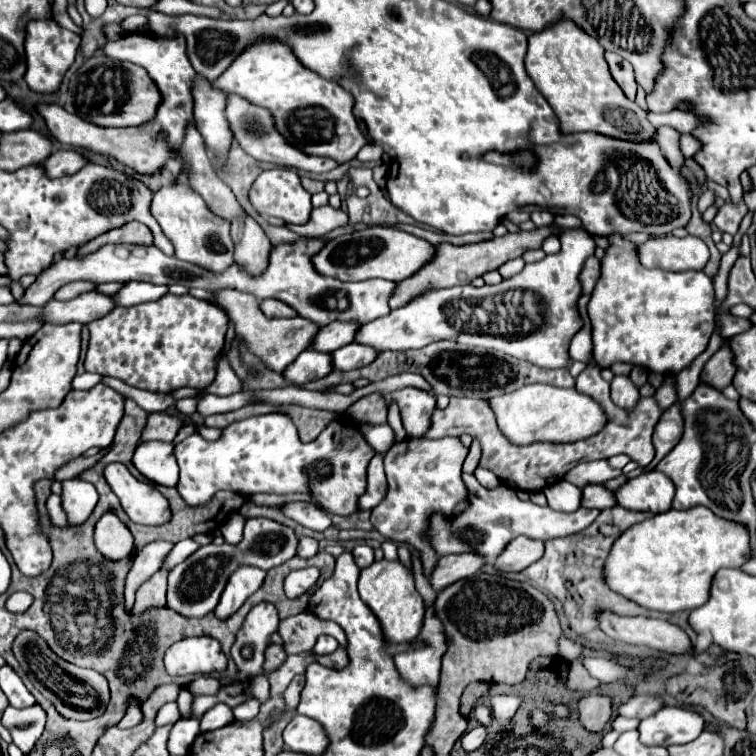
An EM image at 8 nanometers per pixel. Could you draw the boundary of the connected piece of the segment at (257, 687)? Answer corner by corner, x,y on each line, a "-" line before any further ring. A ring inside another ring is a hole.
259,675
259,677
253,679
253,683
251,683
251,695
253,695
259,703
265,703
265,701
271,697
269,681
267,681
263,675

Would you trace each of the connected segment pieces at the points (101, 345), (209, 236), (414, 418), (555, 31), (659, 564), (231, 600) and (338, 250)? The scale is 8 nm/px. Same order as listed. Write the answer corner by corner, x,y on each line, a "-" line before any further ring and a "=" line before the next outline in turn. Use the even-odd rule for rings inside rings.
167,293
157,301
115,307
105,317
89,323
91,339
85,369
155,393
171,393
179,387
205,391
215,379
227,327
229,319
219,307
191,295
=
179,179
173,187
161,187
151,201
151,213
161,225
165,237
175,247
175,257
181,261
193,261
211,273
223,273
227,265
233,265
233,243
229,237
229,221
213,215
205,201
=
407,387
385,395
385,401
397,401
403,427
409,437
423,437
429,431
431,417
435,411
435,397
429,391
=
559,17
541,33
529,35
525,69
553,107
563,133
597,131
617,139
647,141
653,137
655,127
647,121
645,111
623,95
621,87
613,81
603,55
605,49
601,49
597,39
589,37
583,29
577,29
567,17
=
691,507
687,511
669,509
665,513
653,515
633,527
629,527
621,537
615,539
605,565
603,565
603,581
621,597
635,601
637,605
649,611
661,613
679,613
691,611
707,603
709,585
713,575
723,567
741,567
751,557
749,549
749,533
743,525
725,521
711,513
707,507
=
239,567
231,575
231,579
221,595
221,601
219,601
217,609
213,611
215,617
219,617
221,621
229,619
263,585
263,579
265,579
265,571
261,571
257,567
=
367,227
331,239
325,247
313,255
313,267
325,277
339,281
363,281
363,279
387,279
401,281
419,271
433,257
433,245
393,227

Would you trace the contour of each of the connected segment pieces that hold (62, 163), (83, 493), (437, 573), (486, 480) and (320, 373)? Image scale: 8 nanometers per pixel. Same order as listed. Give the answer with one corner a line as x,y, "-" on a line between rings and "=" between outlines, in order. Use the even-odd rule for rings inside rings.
59,149
59,151
51,153
49,159
45,159
41,163
41,167
45,169
45,175
51,179
77,173
85,165
87,165
87,161
73,149
=
69,479
69,481
63,481
61,485
63,485
61,505
67,515
67,523
83,525
93,513
97,499
99,499
95,485
81,481
81,479
=
475,553
445,555
437,561
433,573
429,575
429,583
435,591
441,591
459,579
475,575
483,563
485,563
485,559
=
481,467
477,469
475,477
477,477
477,481
479,481
483,487
489,487
489,489
495,489
495,487
501,485
501,481
499,481
499,477
497,477
495,473
491,473
491,471
487,471
487,469
481,469
=
305,351
283,371
283,377
293,385
305,385
309,381
317,381
331,371
331,357
329,353
319,351

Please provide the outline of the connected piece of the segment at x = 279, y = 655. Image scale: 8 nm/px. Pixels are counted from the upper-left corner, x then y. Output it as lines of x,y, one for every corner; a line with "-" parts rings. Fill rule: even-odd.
269,645
269,649
265,651
265,669
263,669
265,675
277,671
285,663
285,659
287,659
287,655
281,645

